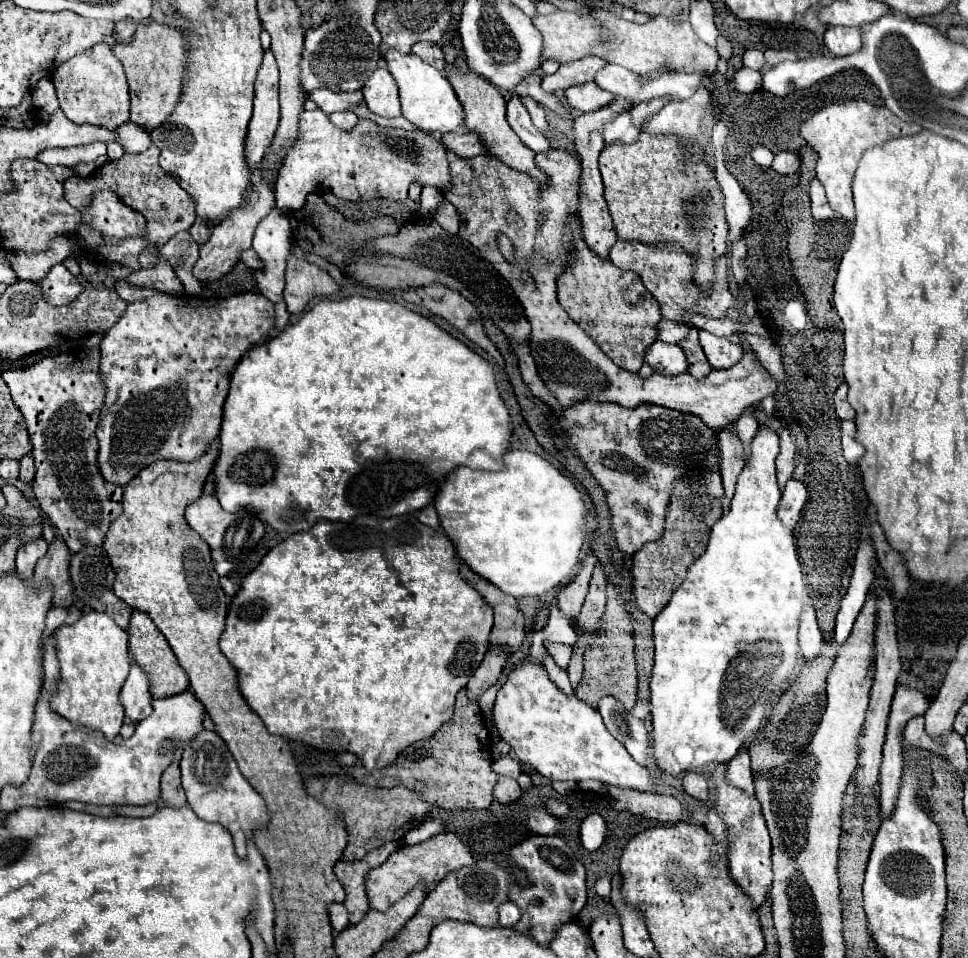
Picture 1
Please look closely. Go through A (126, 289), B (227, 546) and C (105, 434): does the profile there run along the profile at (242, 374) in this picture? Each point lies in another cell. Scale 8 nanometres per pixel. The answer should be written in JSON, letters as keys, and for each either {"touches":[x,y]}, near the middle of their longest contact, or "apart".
{"A":"apart","B":{"touches":[239,509]},"C":{"touches":[227,393]}}

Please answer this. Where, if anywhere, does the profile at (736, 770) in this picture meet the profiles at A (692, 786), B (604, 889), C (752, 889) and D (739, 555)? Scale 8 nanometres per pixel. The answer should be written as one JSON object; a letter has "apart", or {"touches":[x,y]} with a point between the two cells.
{"A":"apart","B":"apart","C":{"touches":[733,785]},"D":{"touches":[735,755]}}

